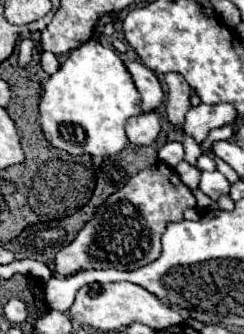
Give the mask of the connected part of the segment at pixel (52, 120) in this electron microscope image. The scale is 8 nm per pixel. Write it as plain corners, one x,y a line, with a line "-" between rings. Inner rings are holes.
85,42
71,50
59,70
47,80
39,104
41,128
49,144
69,154
113,156
127,146
125,122
141,112
139,104
139,92
119,54
97,42

